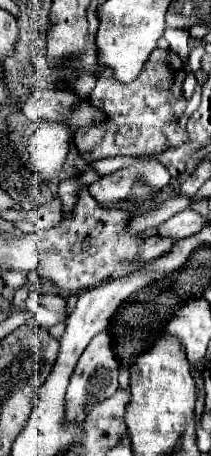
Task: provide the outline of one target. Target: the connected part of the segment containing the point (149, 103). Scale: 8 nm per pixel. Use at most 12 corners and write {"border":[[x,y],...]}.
{"border":[[156,48],[130,84],[100,76],[110,120],[74,132],[86,160],[168,150],[184,62]]}

